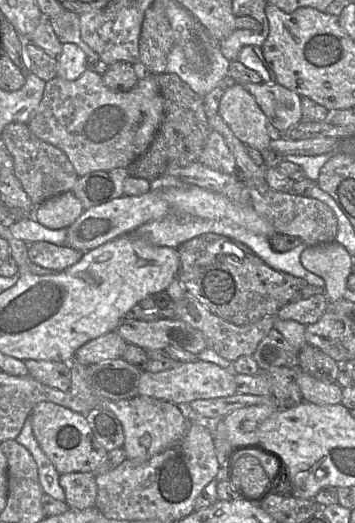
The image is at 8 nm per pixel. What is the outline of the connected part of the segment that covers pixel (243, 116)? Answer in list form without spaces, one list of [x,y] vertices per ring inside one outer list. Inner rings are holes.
[[[239,83],[224,91],[218,113],[236,138],[259,152],[270,150],[271,130],[265,114],[254,97]]]

